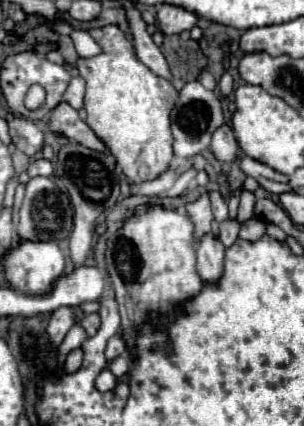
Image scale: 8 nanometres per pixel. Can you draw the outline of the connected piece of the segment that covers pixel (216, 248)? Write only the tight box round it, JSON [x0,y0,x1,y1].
[197,232,225,282]

